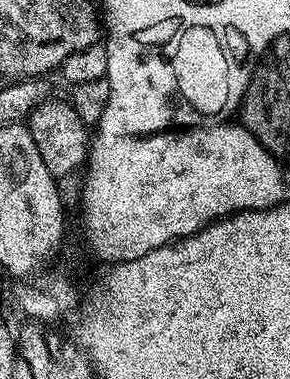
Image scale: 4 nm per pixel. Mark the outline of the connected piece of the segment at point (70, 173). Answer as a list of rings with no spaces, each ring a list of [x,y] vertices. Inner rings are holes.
[[[51,97],[45,103],[39,103],[28,117],[28,126],[32,133],[32,141],[36,141],[36,149],[40,149],[40,157],[44,165],[48,165],[48,173],[52,173],[63,204],[77,204],[82,197],[86,156],[88,154],[88,124],[80,121],[76,109],[65,98]]]

